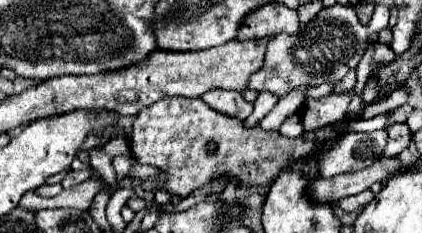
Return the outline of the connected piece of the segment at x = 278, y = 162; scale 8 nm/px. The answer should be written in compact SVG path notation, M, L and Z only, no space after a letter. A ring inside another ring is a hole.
M164 97L136 115L132 151L138 163L152 165L168 173L168 181L164 185L166 191L178 197L188 197L218 173L238 177L240 185L270 185L282 167L310 155L312 145L300 137L288 139L278 131L262 131L258 125L254 129L244 129L242 121L210 109L202 99ZM210 141L218 147L214 155L206 153L206 145Z

